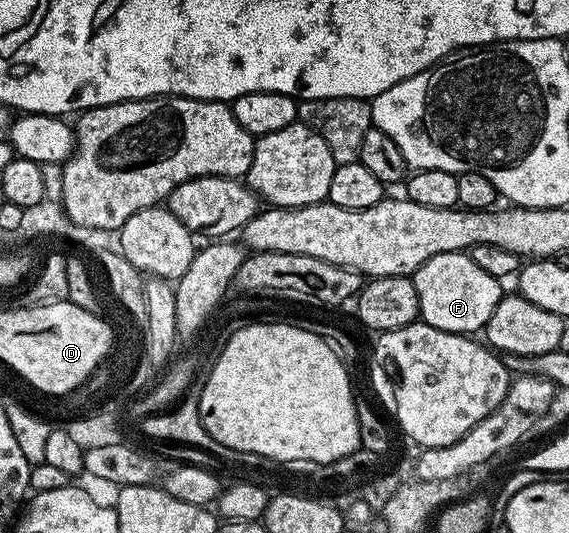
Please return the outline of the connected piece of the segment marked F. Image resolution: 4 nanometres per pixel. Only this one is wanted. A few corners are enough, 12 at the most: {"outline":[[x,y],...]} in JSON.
{"outline":[[465,251],[435,255],[411,276],[420,320],[484,330],[503,296]]}

